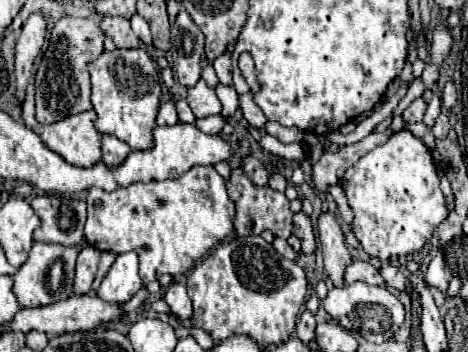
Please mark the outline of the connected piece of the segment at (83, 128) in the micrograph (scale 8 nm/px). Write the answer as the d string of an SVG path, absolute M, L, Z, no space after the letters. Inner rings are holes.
M87 110L47 124L43 126L41 140L73 166L95 166L101 160L101 134L93 126L95 118L95 110Z

